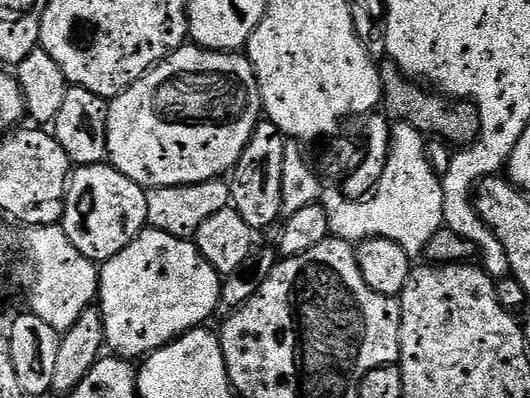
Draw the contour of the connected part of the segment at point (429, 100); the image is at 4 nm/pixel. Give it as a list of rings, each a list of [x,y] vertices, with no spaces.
[[[385,59],[383,63],[379,65],[382,104],[388,107],[387,115],[393,121],[414,126],[414,130],[424,133],[425,137],[435,138],[456,150],[469,147],[480,139],[480,115],[471,100],[437,94],[405,76],[393,60]]]

